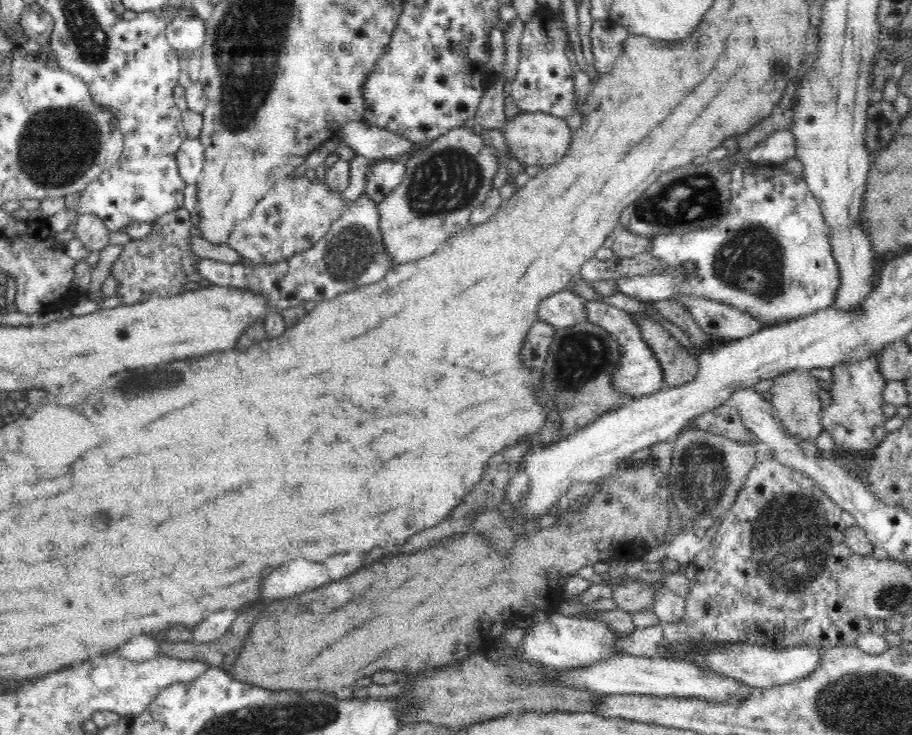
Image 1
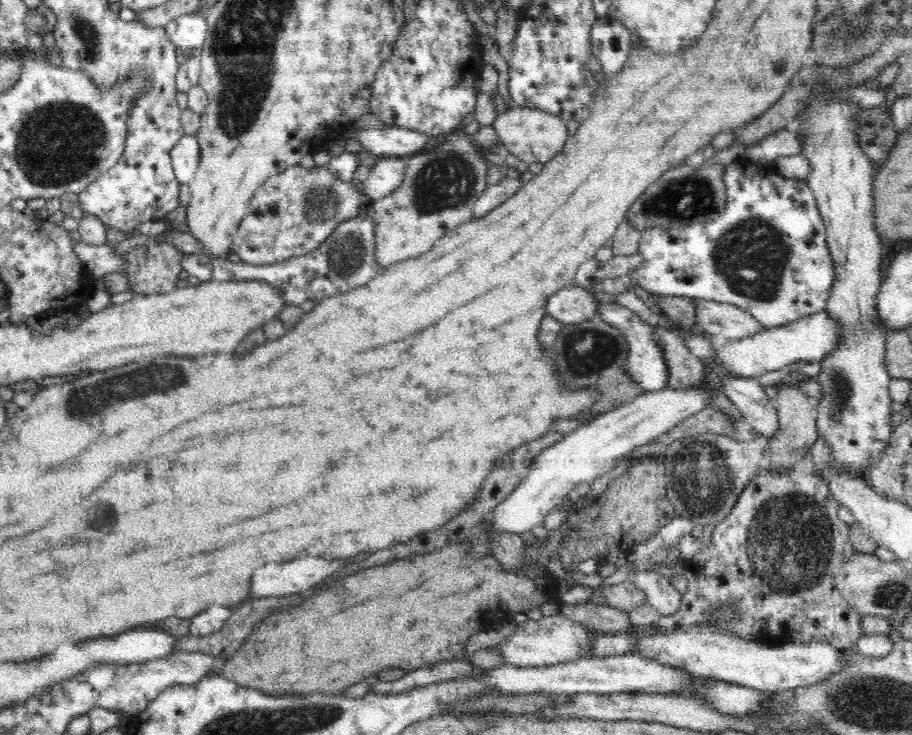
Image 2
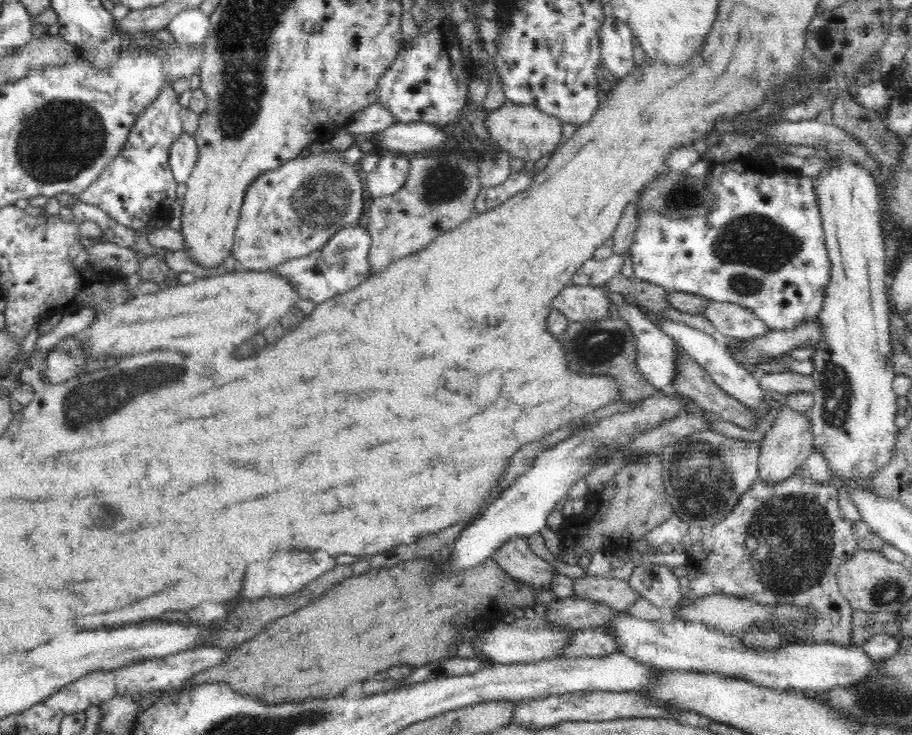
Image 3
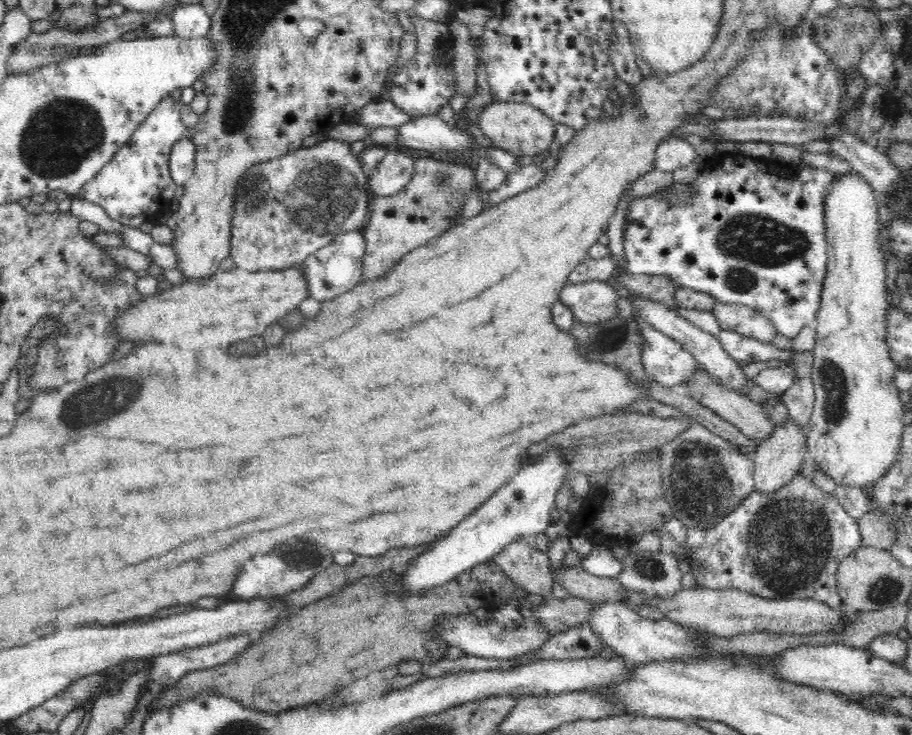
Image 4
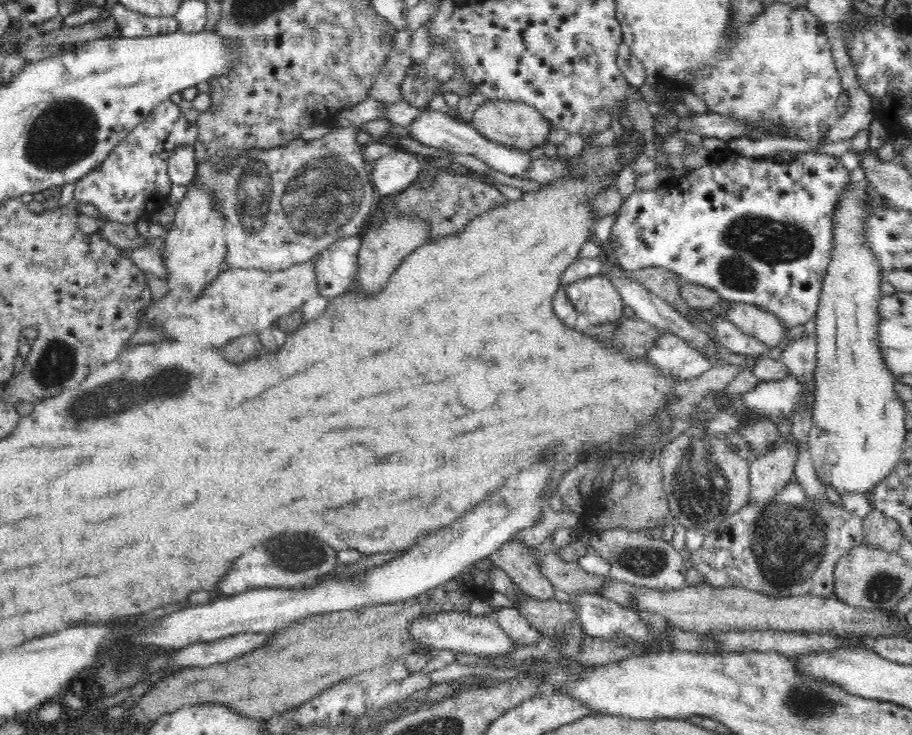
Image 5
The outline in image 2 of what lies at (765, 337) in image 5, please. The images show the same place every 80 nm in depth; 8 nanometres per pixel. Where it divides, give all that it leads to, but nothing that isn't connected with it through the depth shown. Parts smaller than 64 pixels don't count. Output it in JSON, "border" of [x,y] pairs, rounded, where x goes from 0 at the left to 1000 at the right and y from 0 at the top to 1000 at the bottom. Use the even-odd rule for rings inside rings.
{"border":[[[761,407],[763,415],[763,433],[766,449],[770,449],[774,456],[788,454],[799,464],[815,461],[826,454],[831,454],[839,444],[833,441],[821,424],[818,424],[811,418],[791,412],[787,410],[774,407]]]}

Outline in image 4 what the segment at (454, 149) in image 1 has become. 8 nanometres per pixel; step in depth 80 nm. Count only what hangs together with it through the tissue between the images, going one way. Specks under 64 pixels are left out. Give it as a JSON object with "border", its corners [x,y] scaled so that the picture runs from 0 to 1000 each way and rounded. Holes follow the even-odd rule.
{"border":[[[456,215],[455,237],[452,239],[450,249],[441,261],[424,268],[409,267],[406,272],[405,297],[397,310],[399,328],[401,328],[401,341],[398,346],[396,381],[404,384],[410,378],[417,378],[424,373],[430,362],[434,362],[439,352],[456,340],[461,335],[480,324],[485,317],[491,314],[497,305],[497,297],[501,295],[504,288],[508,269],[515,259],[523,254],[520,227],[511,224],[502,218],[481,219],[473,215]]]}

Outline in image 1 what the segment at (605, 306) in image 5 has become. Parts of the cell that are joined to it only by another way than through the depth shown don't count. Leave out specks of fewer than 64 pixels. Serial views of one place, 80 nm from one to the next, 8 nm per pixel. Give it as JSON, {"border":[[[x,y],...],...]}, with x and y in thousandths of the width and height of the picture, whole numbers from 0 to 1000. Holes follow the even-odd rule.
{"border":[[[623,393],[600,403],[590,416],[590,437],[599,437],[609,448],[632,444],[645,438],[639,404]]]}

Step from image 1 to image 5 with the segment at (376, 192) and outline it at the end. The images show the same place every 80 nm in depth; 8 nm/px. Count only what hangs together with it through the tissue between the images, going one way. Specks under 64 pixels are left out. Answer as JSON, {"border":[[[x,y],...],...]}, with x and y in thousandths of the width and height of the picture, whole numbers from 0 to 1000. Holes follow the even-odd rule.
{"border":[[[430,204],[405,224],[405,239],[414,267],[422,268],[447,256],[457,245],[464,229],[464,212]]]}

